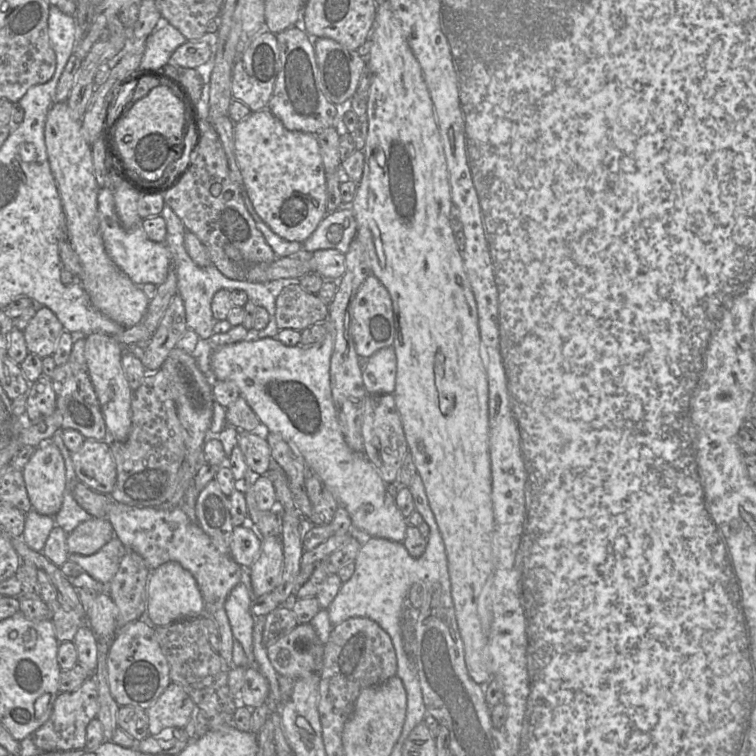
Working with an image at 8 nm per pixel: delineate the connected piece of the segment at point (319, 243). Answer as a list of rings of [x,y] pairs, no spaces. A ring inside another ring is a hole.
[[[336,210],[323,217],[313,233],[302,243],[302,248],[307,252],[337,249],[345,254],[356,234],[353,210]]]

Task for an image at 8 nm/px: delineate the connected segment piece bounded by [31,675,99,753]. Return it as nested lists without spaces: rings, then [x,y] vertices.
[[[91,675],[77,689],[59,692],[48,720],[31,736],[36,747],[43,753],[81,750],[86,746],[86,728],[99,712],[98,689]]]

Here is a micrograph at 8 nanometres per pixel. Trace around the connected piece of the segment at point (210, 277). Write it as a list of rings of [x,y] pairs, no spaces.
[[[164,205],[161,214],[166,222],[167,235],[165,244],[171,255],[171,263],[177,273],[177,293],[182,297],[186,311],[186,322],[188,329],[195,331],[201,339],[209,339],[213,334],[213,325],[216,321],[211,310],[211,302],[214,294],[220,289],[243,290],[248,299],[252,300],[256,306],[264,307],[269,316],[268,324],[261,330],[248,330],[245,340],[259,340],[265,337],[276,337],[279,329],[276,324],[276,298],[264,283],[254,283],[245,280],[230,279],[223,275],[214,264],[206,267],[199,267],[188,255],[184,236],[187,231],[182,220],[168,206]]]

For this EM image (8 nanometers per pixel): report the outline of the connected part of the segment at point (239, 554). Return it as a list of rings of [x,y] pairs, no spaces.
[[[250,524],[233,528],[229,554],[244,569],[249,568],[260,553],[262,538]]]

